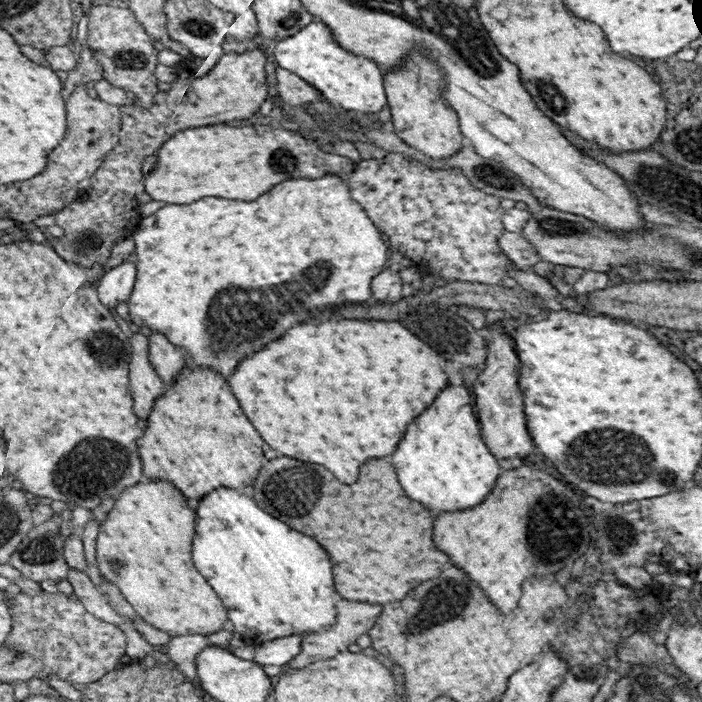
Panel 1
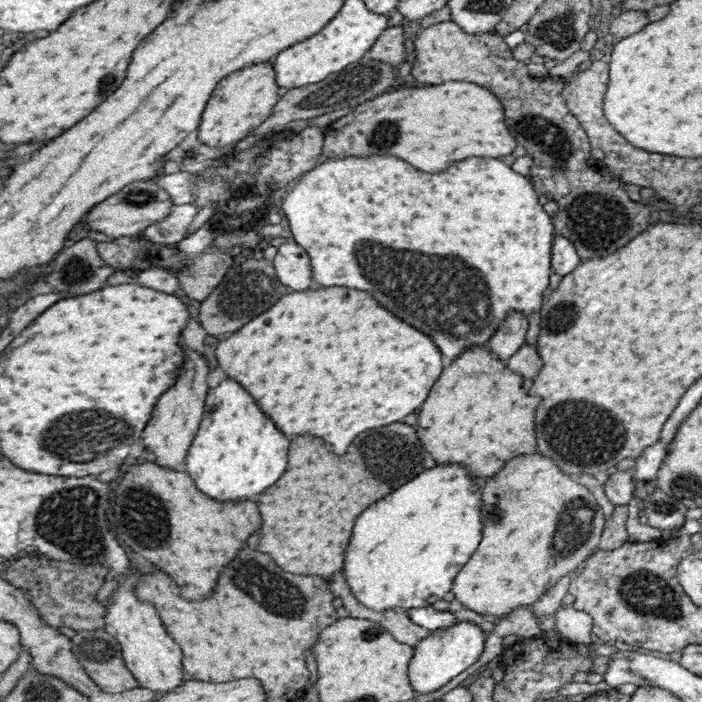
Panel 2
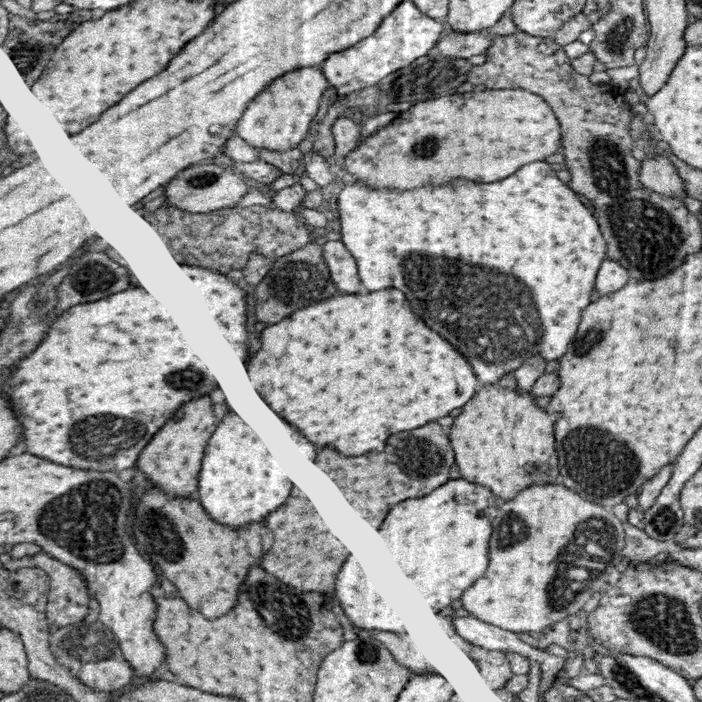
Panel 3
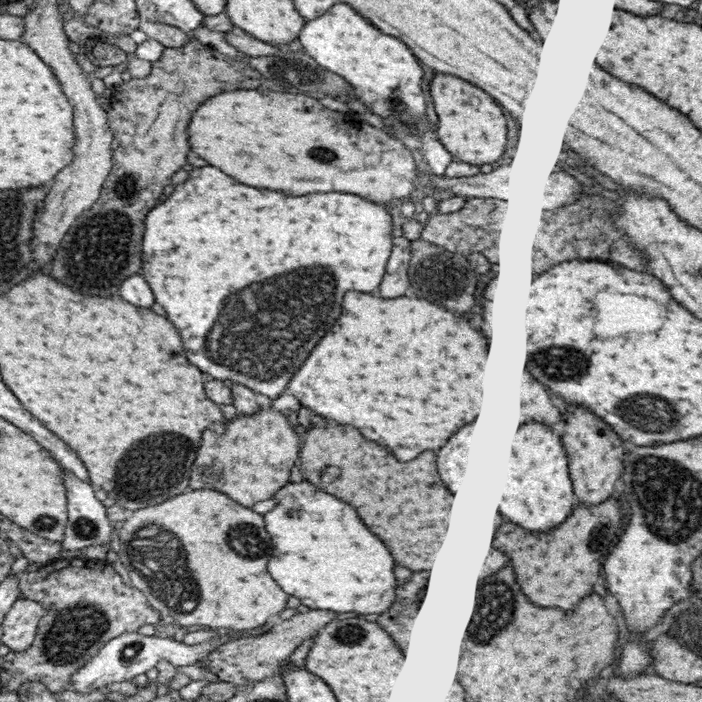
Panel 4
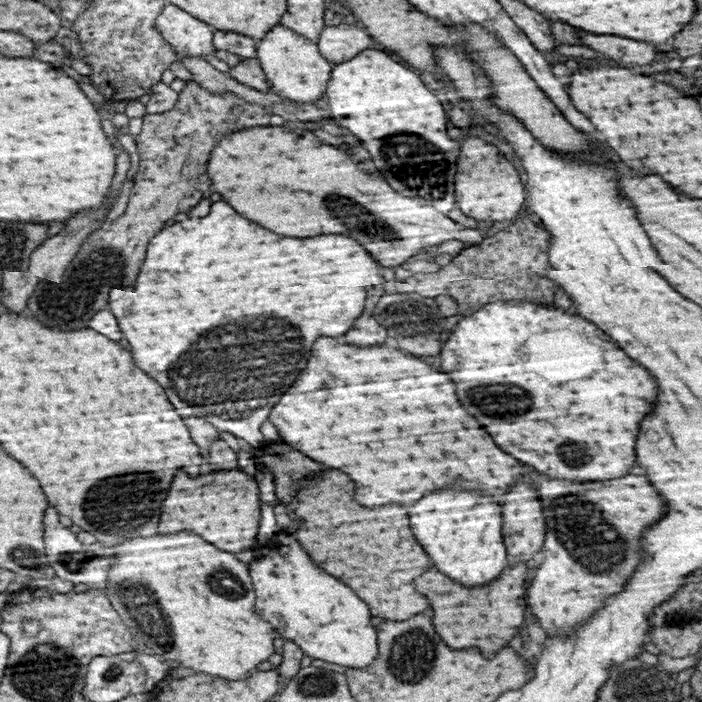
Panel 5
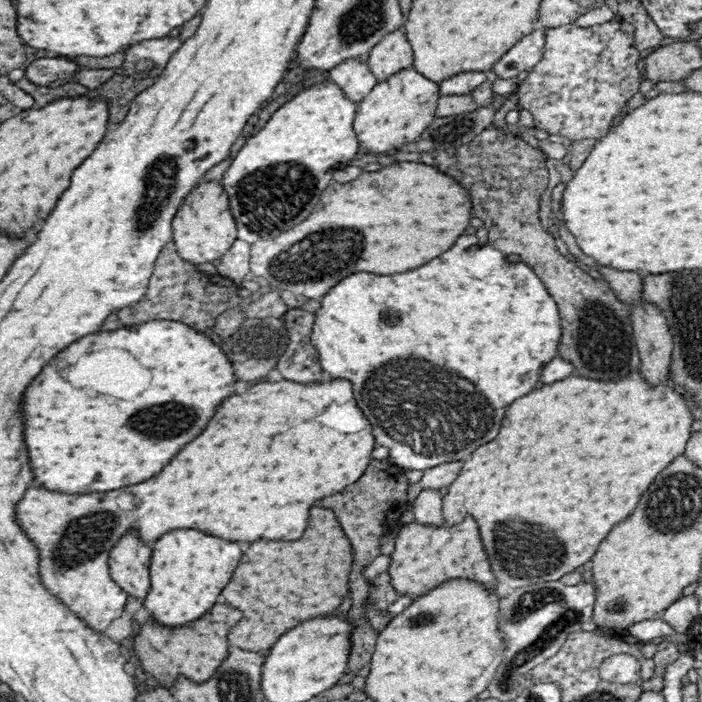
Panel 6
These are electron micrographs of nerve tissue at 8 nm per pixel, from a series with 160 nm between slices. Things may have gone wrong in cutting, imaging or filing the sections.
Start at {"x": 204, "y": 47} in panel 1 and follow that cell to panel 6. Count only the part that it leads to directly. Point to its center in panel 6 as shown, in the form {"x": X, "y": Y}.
{"x": 526, "y": 52}

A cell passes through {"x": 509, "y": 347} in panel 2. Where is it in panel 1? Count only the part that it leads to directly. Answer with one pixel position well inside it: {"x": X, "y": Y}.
{"x": 168, "y": 362}

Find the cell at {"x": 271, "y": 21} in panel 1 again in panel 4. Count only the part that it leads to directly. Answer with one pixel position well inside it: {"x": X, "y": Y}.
{"x": 312, "y": 0}

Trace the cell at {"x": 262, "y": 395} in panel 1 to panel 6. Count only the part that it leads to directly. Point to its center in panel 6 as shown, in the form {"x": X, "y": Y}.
{"x": 267, "y": 456}

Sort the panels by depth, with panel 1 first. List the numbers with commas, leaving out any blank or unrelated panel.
1, 2, 3, 4, 5, 6

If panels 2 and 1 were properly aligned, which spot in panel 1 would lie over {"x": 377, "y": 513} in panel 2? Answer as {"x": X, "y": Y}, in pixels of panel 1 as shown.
{"x": 307, "y": 549}

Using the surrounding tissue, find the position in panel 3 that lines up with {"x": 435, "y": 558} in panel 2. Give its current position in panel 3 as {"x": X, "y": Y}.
{"x": 456, "y": 561}

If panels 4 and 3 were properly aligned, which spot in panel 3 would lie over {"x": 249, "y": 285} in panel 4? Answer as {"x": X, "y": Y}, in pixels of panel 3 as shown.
{"x": 506, "y": 282}

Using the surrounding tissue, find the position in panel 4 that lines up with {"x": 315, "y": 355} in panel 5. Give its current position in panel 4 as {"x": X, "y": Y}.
{"x": 339, "y": 317}

